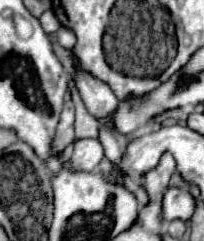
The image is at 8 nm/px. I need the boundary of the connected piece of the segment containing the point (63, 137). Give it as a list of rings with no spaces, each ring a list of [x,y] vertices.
[[[71,101],[65,103],[65,109],[61,113],[61,123],[57,125],[55,137],[51,141],[51,153],[59,155],[63,153],[63,149],[75,141],[75,133],[73,133],[73,119],[75,119],[75,107]]]

